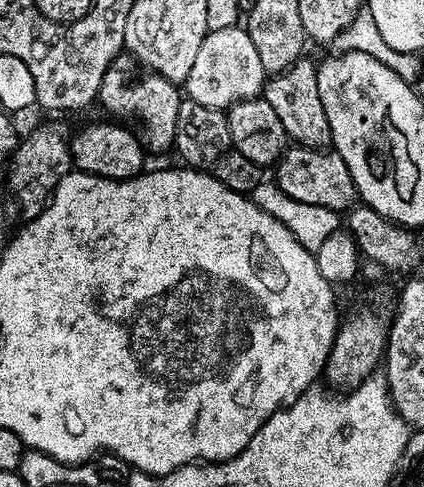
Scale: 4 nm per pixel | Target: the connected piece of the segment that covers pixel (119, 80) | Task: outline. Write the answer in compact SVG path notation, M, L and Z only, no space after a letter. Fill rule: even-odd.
M121 54L110 65L106 73L103 74L103 80L99 85L97 100L107 111L110 117L121 118L117 116L130 116L133 120L141 123L139 127L139 139L150 153L168 153L175 145L175 126L179 122L179 106L183 99L183 92L176 84L172 84L167 78L163 78L141 67L136 60L128 55Z

